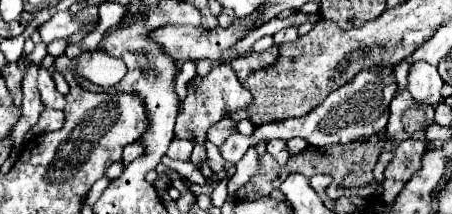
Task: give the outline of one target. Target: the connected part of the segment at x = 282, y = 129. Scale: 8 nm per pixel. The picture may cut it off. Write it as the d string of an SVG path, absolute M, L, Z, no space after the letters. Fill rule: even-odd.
M387 68L383 70L363 70L359 72L351 82L343 84L339 90L331 92L327 96L327 100L317 106L315 110L311 110L311 114L305 114L301 118L289 118L283 122L269 122L263 126L257 126L253 136L243 136L239 132L231 134L225 144L221 146L221 156L235 164L239 162L245 152L249 150L249 146L255 146L259 140L273 140L273 138L303 138L309 146L315 148L323 148L323 146L333 146L333 144L347 144L347 142L355 142L359 138L367 138L367 136L375 136L379 130L385 128L387 118L389 118L389 102L397 92L397 82L393 78L393 72L389 72Z

